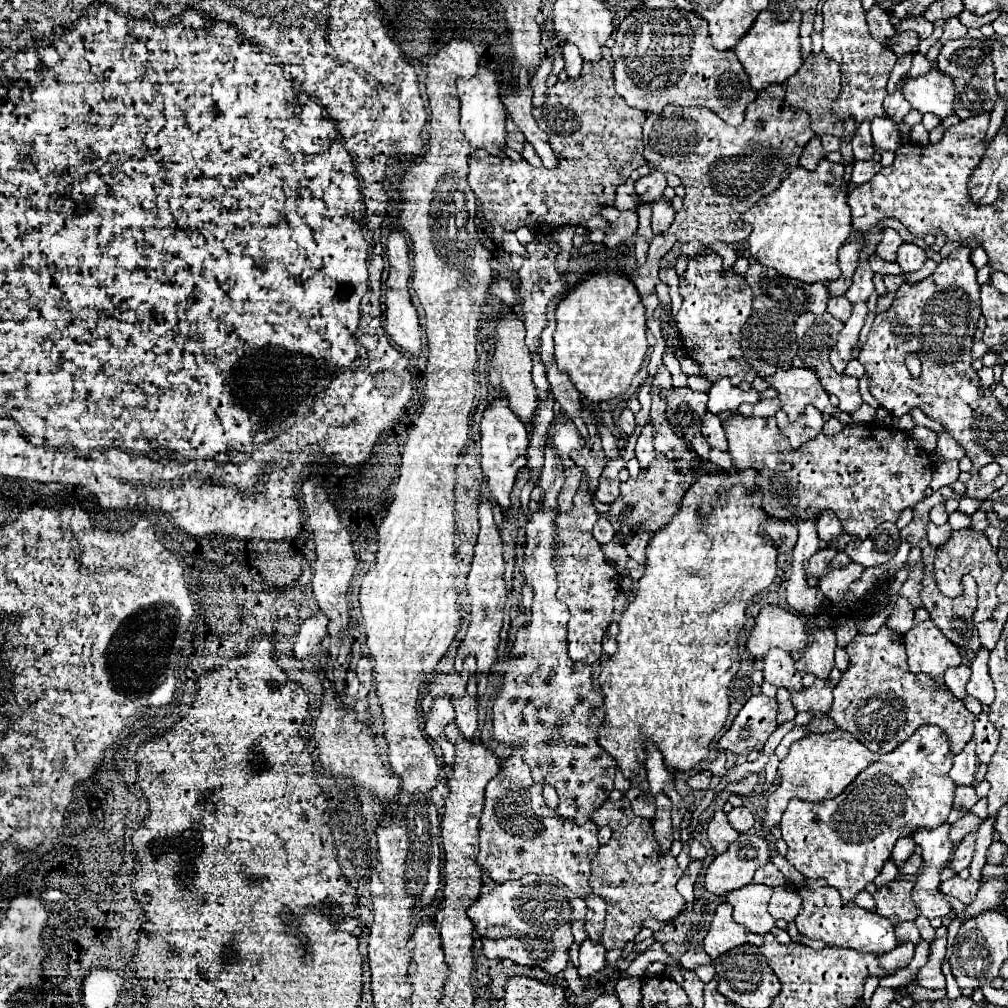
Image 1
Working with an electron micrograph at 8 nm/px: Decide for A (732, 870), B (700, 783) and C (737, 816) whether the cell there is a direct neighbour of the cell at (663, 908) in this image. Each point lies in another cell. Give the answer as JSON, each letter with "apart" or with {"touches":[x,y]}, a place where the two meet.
{"A":"apart","B":"apart","C":"apart"}

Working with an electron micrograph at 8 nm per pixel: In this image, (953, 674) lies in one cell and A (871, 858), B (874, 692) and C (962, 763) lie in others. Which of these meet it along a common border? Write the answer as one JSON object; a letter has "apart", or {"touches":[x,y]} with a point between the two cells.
{"A":"apart","B":{"touches":[953,693]},"C":"apart"}

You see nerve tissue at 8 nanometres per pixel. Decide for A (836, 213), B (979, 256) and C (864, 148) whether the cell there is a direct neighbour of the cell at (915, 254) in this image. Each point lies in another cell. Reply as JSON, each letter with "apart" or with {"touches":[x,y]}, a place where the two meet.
{"A":"apart","B":"apart","C":"apart"}

